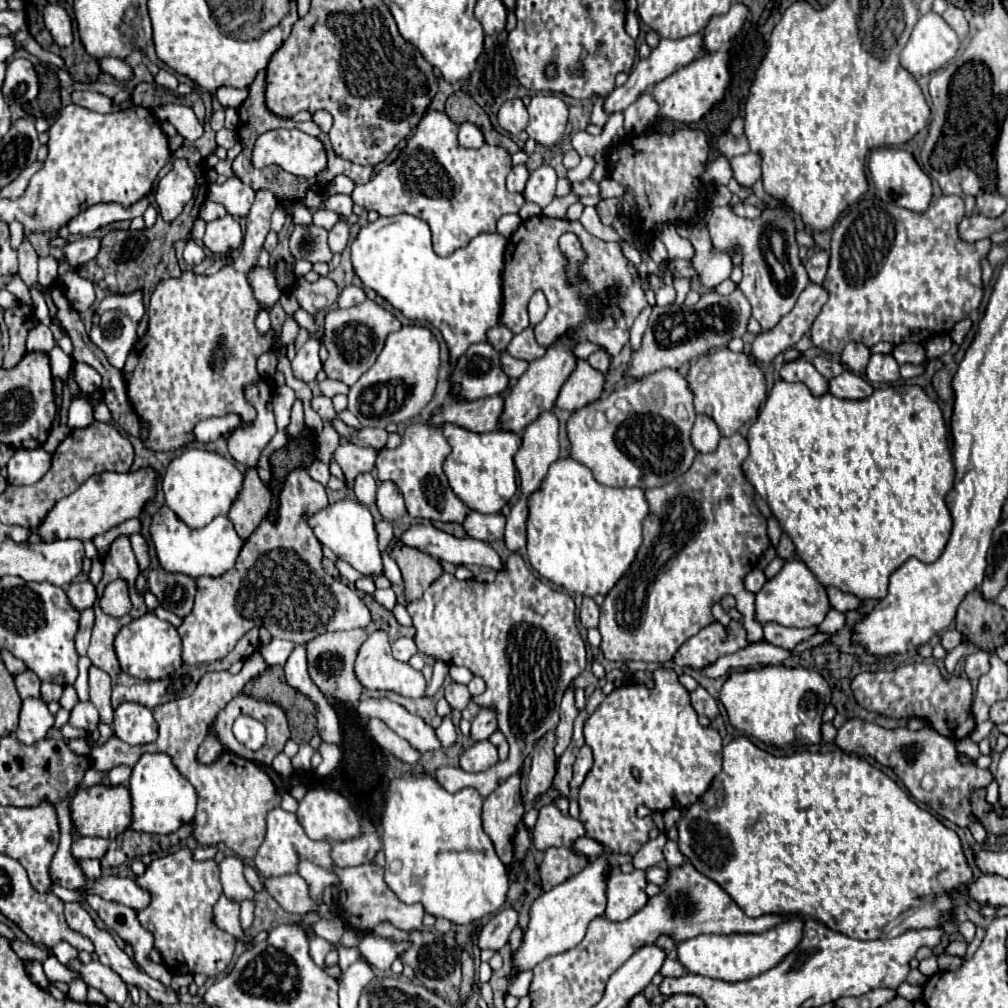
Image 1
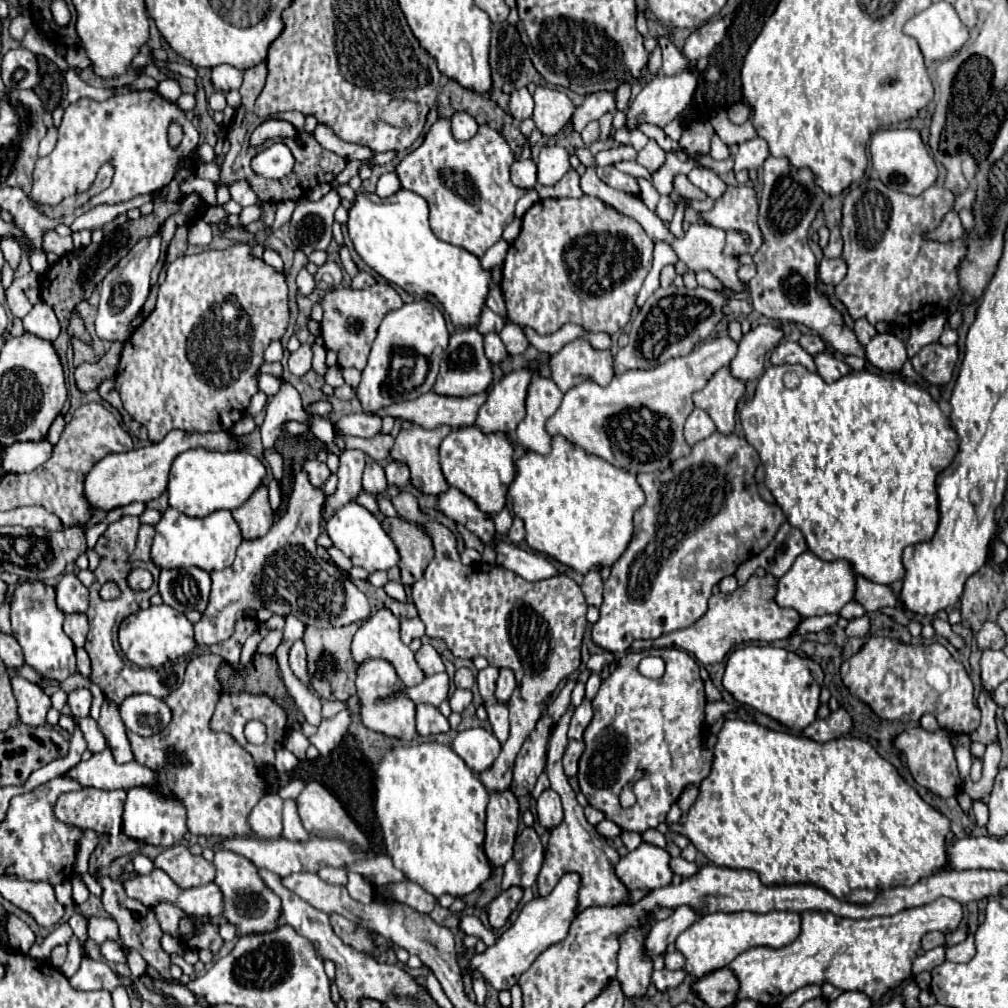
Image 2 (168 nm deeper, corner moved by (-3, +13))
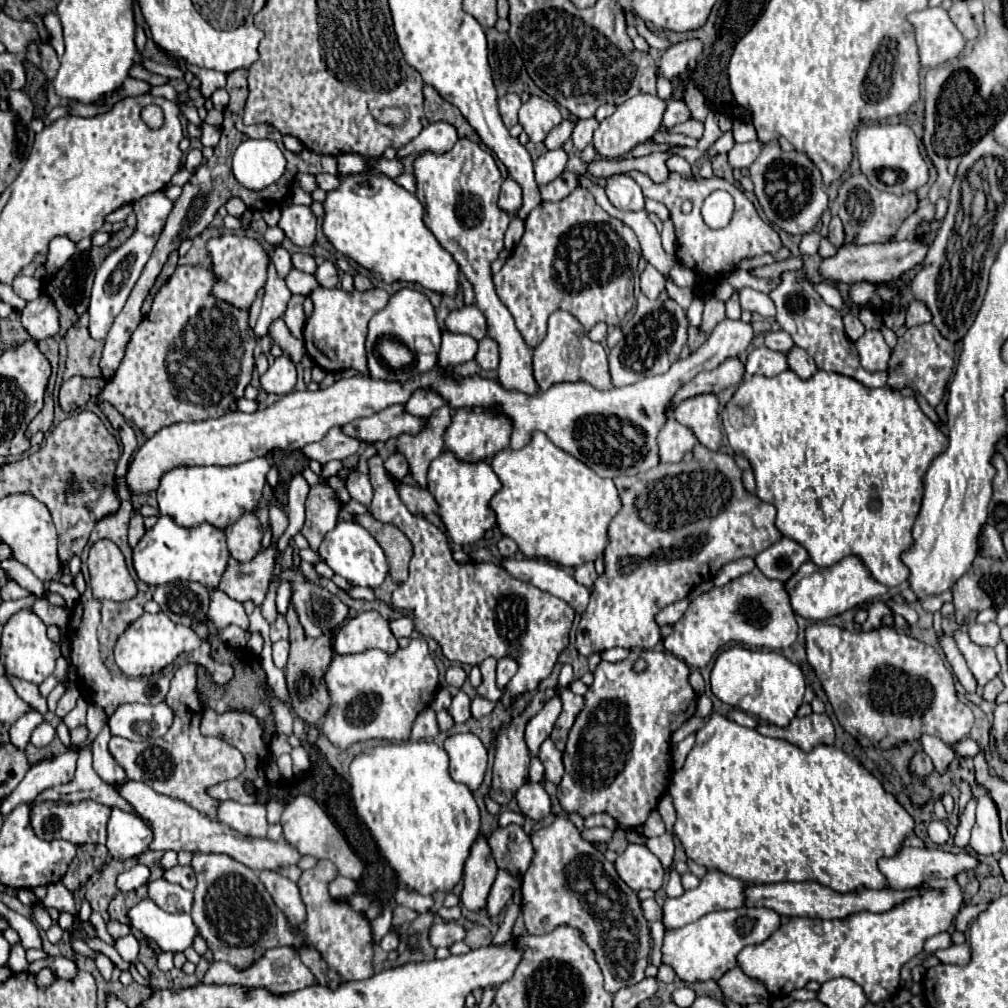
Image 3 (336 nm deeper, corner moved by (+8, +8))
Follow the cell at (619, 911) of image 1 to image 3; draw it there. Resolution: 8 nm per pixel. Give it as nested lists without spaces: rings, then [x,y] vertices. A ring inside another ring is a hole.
[[[628,844],[628,848],[614,862],[618,876],[634,890],[650,888],[658,890],[664,882],[662,862],[644,846],[644,844]]]

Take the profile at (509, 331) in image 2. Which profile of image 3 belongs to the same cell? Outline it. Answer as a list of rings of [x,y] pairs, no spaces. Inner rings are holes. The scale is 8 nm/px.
[[[486,336],[480,340],[480,348],[478,348],[478,354],[476,354],[476,362],[484,368],[484,370],[496,370],[498,368],[498,344]]]

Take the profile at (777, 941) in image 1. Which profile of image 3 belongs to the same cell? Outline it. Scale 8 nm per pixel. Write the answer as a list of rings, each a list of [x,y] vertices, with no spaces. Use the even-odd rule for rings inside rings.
[[[734,908],[718,910],[700,920],[664,934],[662,962],[672,966],[678,978],[686,984],[718,980],[724,972],[736,966],[736,954],[750,944],[762,944],[780,928],[780,916],[768,908]]]

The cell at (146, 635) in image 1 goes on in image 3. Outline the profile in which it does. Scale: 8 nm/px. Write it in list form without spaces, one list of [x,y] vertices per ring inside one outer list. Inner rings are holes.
[[[144,612],[116,640],[114,658],[116,658],[118,668],[126,676],[150,676],[154,672],[160,672],[164,666],[172,664],[180,654],[192,652],[198,646],[200,646],[200,638],[196,636],[196,632],[192,628],[174,624],[164,612],[158,612],[158,614]]]

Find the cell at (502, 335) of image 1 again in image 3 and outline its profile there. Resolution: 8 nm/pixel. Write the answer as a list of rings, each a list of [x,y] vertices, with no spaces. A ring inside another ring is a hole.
[[[464,306],[462,310],[450,312],[450,316],[446,318],[446,328],[450,332],[468,334],[468,336],[472,336],[476,340],[482,340],[486,336],[486,332],[488,332],[486,318],[476,306]]]

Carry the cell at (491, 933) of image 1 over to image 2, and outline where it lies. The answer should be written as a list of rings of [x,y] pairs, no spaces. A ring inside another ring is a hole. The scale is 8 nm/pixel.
[[[513,885],[511,889],[505,889],[503,893],[499,893],[493,901],[491,901],[491,907],[489,907],[489,923],[491,927],[499,929],[505,925],[505,921],[509,919],[509,915],[513,913],[513,909],[517,907],[517,903],[521,901],[523,897],[523,889]]]

